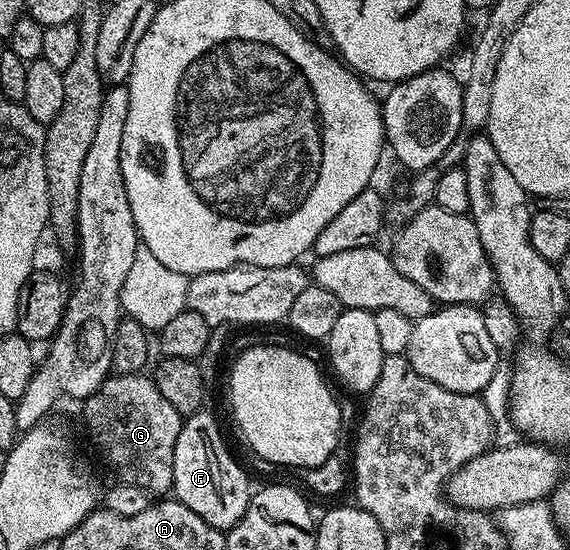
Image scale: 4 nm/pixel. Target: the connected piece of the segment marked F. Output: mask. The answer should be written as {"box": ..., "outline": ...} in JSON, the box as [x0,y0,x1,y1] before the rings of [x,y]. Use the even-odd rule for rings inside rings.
{"box":[172,409,251,532],"outline":[[[209,409],[188,416],[175,441],[175,469],[172,494],[175,499],[197,513],[199,517],[221,532],[228,532],[243,517],[251,498],[249,475],[229,452],[221,427]]]}

